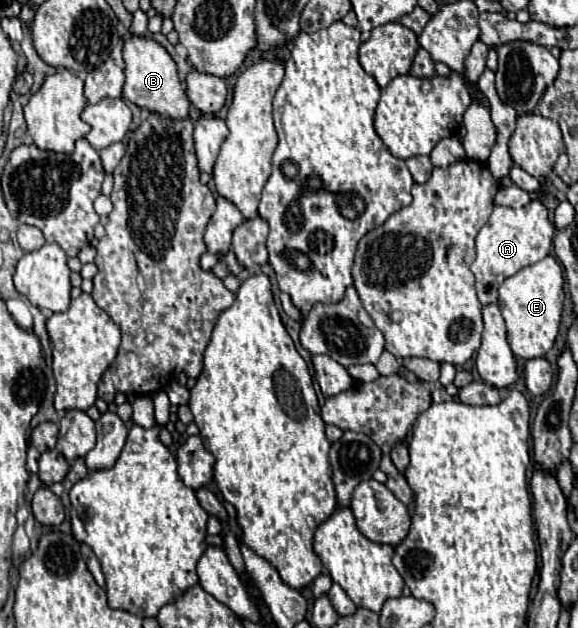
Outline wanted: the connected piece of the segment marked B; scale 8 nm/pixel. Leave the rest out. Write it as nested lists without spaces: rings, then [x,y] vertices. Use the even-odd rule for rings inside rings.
[[[131,36],[131,40],[127,40],[123,46],[123,58],[125,58],[123,98],[137,104],[139,108],[147,108],[149,112],[157,112],[165,118],[189,118],[191,102],[185,94],[185,88],[179,82],[173,58],[161,44],[157,44],[151,38]]]

